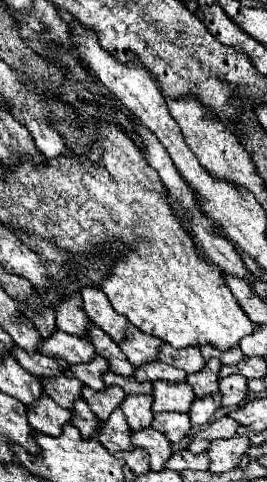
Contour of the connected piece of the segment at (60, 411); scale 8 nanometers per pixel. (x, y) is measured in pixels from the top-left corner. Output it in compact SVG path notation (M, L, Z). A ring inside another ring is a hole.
M43 395L41 401L27 407L27 419L29 419L31 427L49 437L59 437L63 431L63 425L67 425L71 421L71 417L73 417L71 411L59 407L47 395Z

